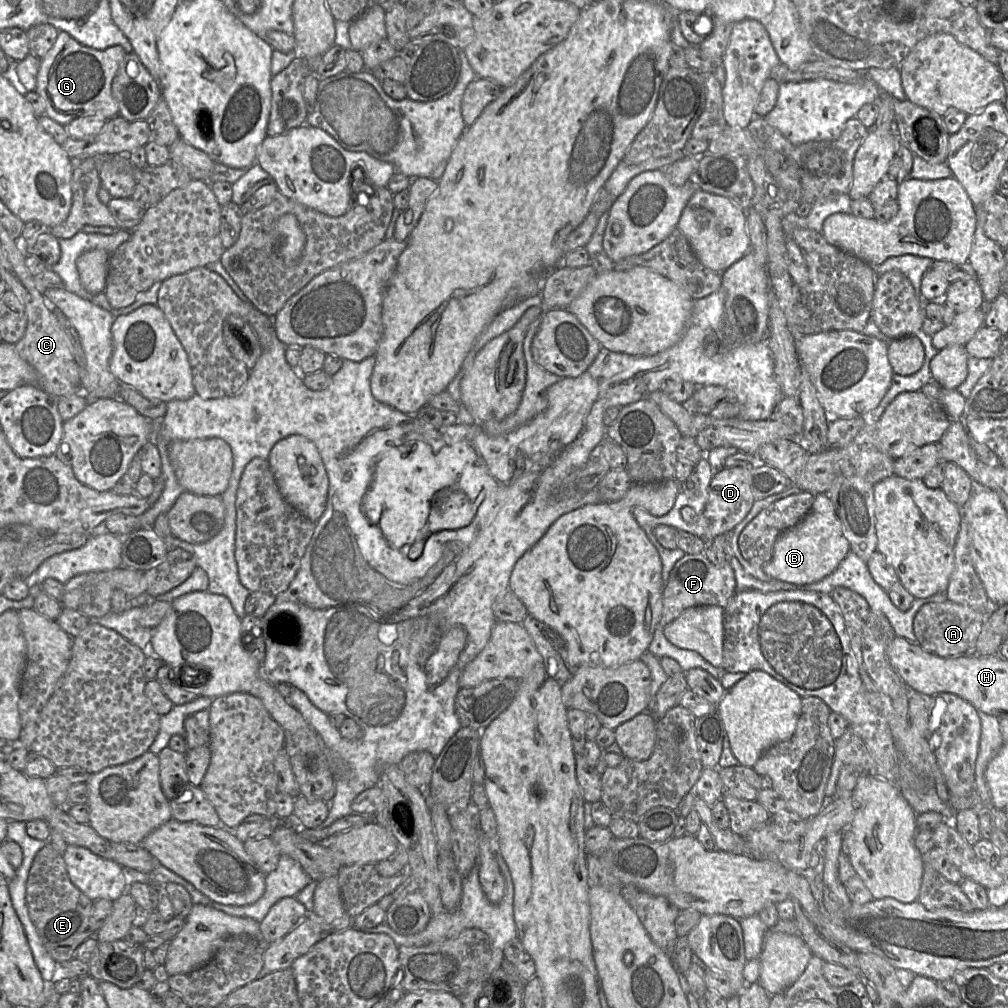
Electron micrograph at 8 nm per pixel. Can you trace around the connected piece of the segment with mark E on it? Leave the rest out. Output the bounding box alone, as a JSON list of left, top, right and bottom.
[26,841,97,964]

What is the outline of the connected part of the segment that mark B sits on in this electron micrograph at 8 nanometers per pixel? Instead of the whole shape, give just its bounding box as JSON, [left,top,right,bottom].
[762,493,850,585]

